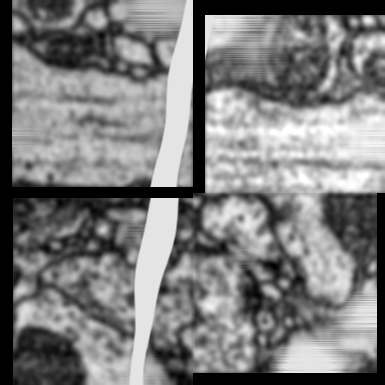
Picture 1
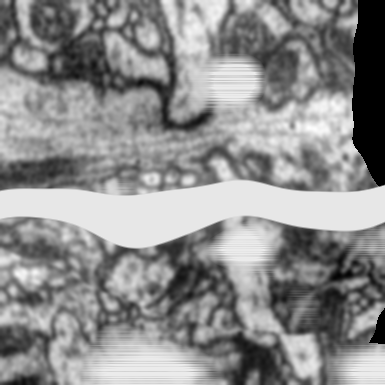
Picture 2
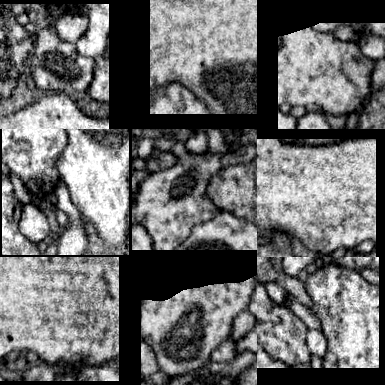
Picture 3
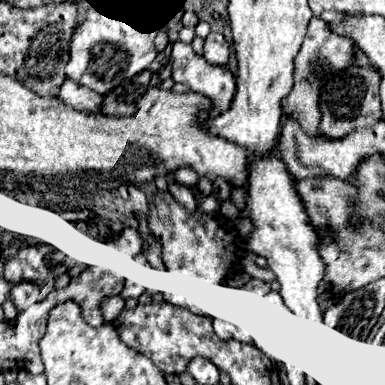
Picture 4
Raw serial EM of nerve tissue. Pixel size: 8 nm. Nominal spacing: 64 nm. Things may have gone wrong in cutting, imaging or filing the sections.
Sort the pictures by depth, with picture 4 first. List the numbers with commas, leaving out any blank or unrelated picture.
4, 2, 1, 3

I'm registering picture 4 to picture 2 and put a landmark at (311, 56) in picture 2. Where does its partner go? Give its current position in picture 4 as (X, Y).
(377, 87)

